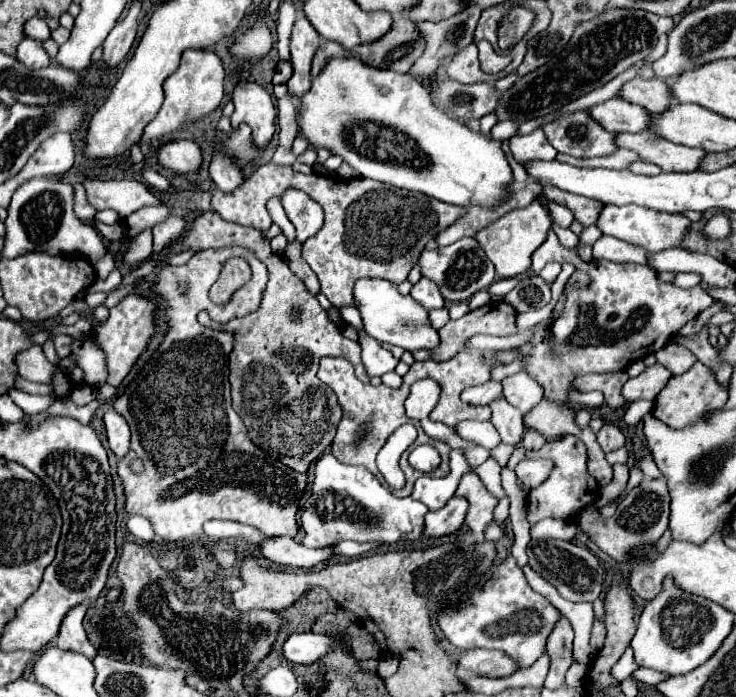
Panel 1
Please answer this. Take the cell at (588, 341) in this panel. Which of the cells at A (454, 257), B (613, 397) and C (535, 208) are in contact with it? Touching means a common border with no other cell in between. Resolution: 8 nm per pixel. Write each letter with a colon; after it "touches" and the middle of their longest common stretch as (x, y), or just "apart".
A: apart
B: touches (594, 373)
C: touches (537, 249)

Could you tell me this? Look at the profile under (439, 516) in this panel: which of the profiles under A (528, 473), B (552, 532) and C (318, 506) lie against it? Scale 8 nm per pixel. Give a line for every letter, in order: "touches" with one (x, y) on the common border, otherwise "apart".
A: apart
B: apart
C: touches (423, 523)

